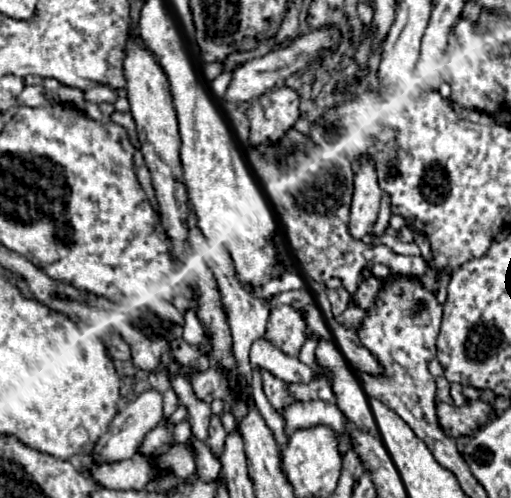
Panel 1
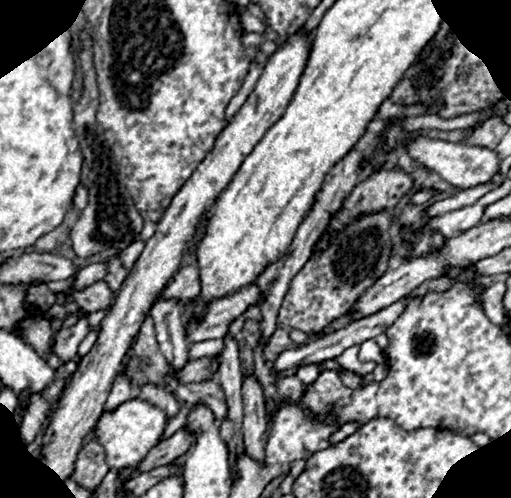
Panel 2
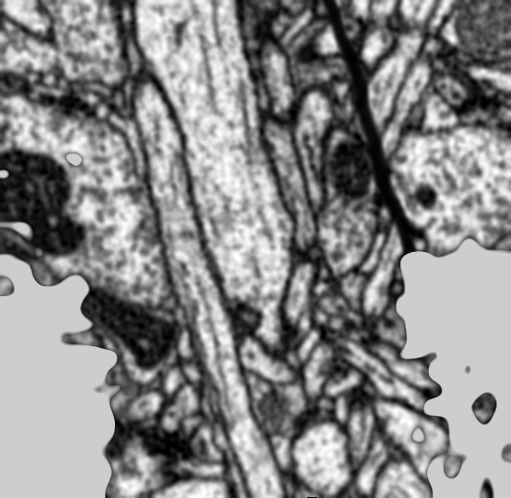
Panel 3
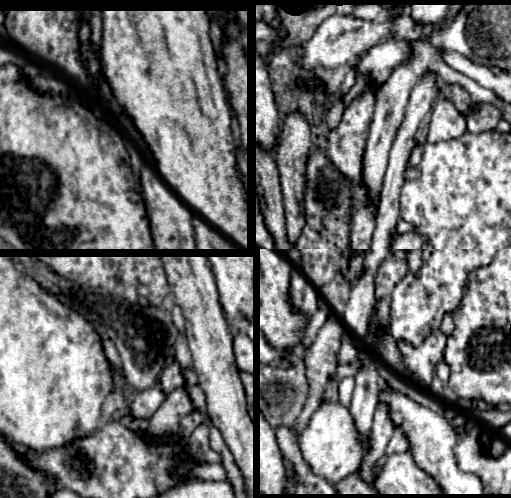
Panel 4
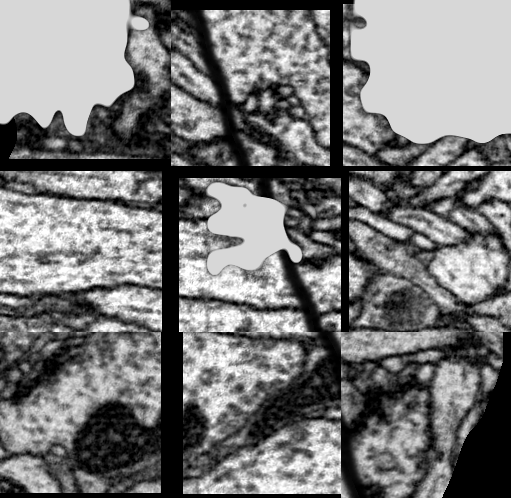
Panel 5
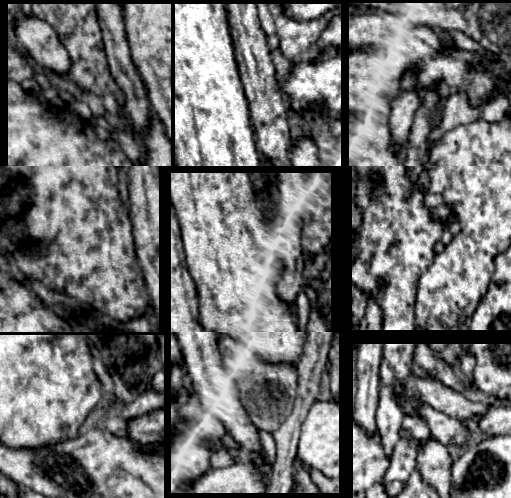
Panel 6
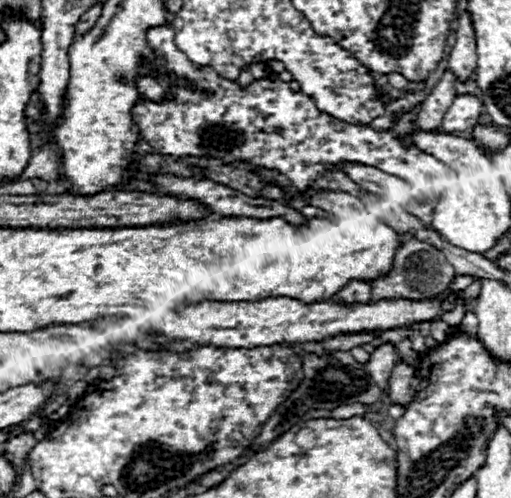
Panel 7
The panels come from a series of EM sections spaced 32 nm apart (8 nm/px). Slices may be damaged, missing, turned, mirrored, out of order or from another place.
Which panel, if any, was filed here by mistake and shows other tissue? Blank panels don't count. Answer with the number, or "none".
none

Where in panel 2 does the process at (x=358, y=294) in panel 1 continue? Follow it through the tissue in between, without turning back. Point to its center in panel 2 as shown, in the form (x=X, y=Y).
(x=305, y=375)

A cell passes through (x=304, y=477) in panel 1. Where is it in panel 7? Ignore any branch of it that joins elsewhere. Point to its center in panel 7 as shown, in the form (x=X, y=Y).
(x=478, y=210)

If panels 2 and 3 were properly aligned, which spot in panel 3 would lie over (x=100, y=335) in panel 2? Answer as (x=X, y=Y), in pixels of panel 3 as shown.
(x=223, y=419)

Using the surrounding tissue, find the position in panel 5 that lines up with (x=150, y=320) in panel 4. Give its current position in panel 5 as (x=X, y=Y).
(x=317, y=368)

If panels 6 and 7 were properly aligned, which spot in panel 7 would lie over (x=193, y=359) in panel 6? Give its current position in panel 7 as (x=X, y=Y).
(x=355, y=326)

